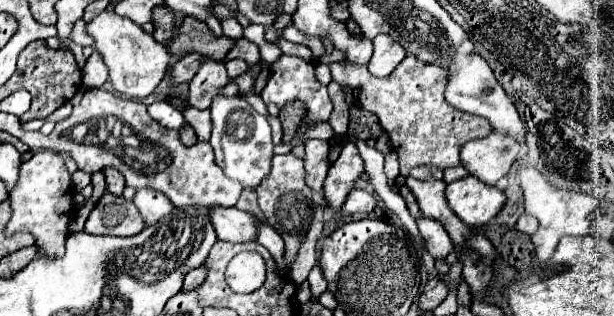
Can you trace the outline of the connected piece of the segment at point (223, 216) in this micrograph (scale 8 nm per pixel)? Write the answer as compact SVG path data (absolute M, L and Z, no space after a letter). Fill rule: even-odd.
M212 207L210 217L218 239L232 241L232 243L248 243L256 241L256 225L258 219L246 211L236 207Z

